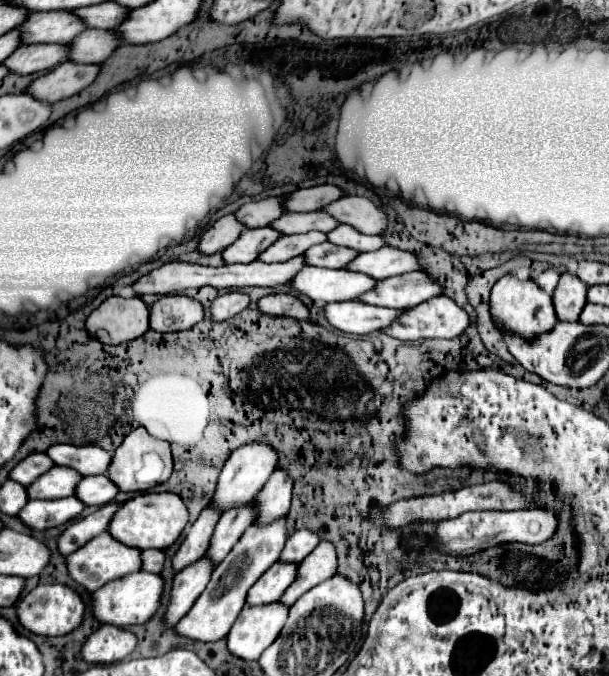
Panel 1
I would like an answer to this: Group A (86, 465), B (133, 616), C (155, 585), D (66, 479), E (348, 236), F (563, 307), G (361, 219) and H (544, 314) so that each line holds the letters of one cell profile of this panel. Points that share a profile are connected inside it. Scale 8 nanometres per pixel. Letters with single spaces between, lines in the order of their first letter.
A
B C
D
E
F
G
H

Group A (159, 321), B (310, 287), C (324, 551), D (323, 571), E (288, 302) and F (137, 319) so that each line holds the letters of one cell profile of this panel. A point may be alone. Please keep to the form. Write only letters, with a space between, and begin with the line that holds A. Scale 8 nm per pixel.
A
B
C D
E
F

